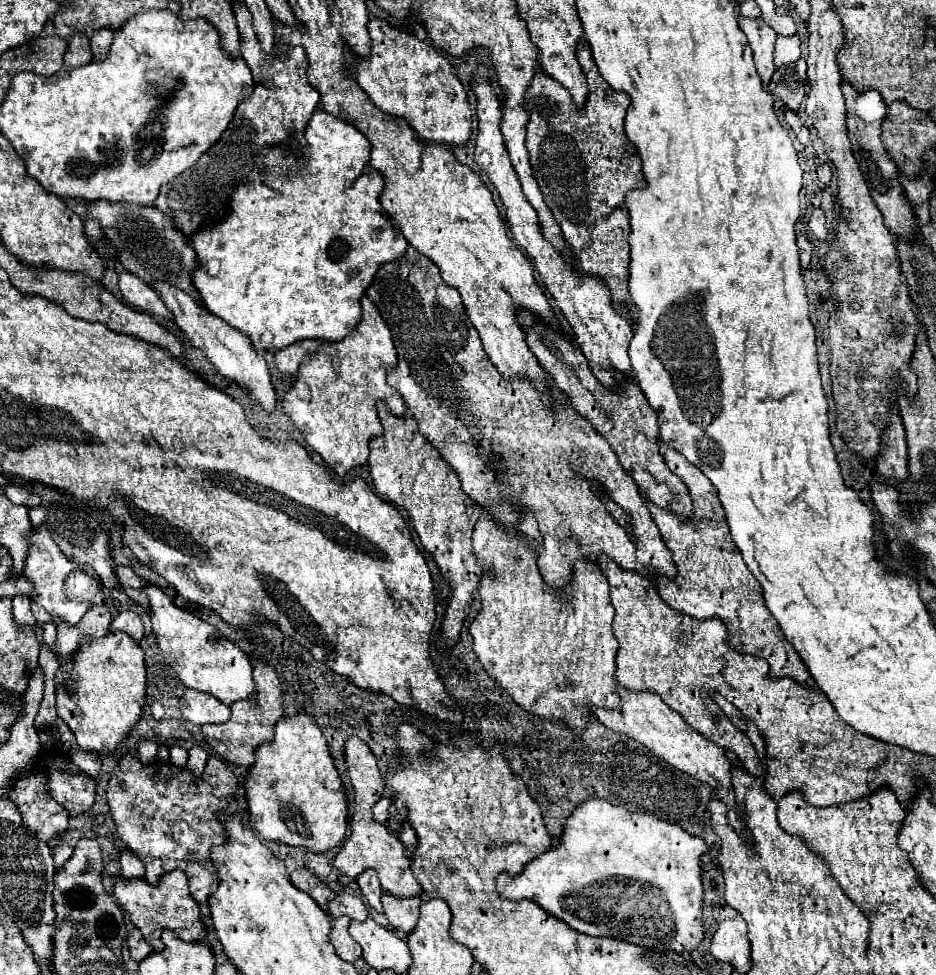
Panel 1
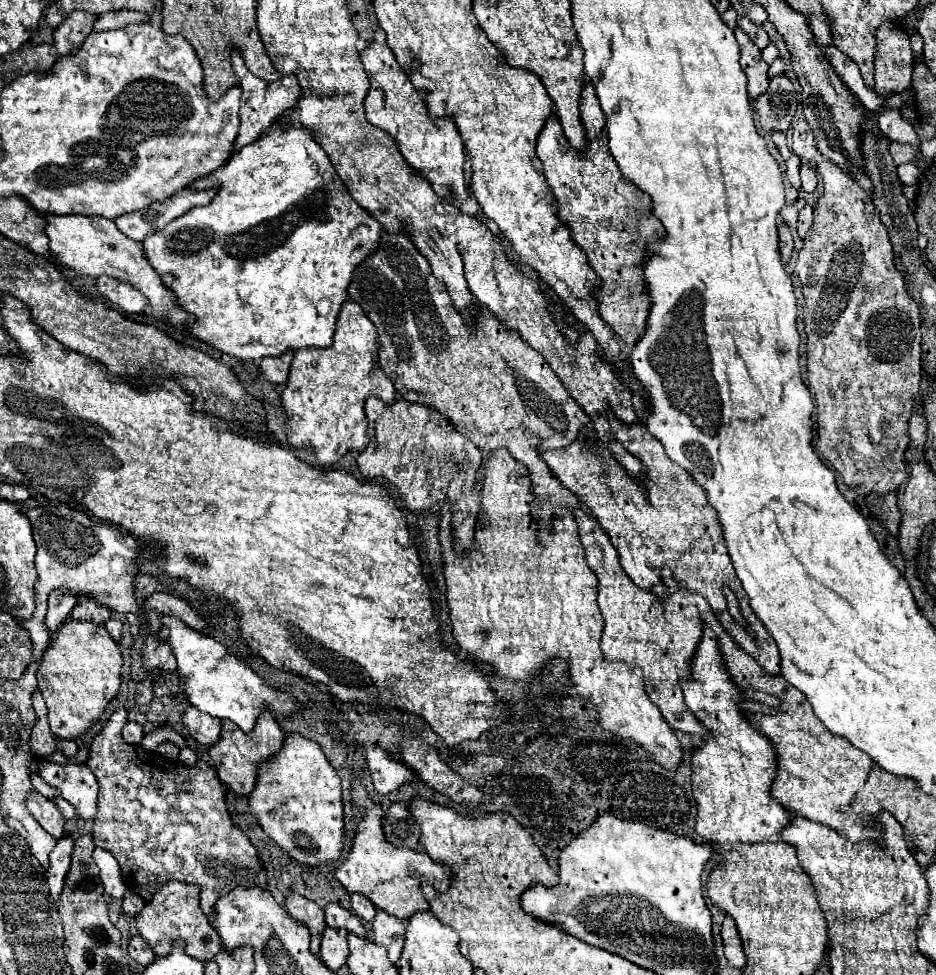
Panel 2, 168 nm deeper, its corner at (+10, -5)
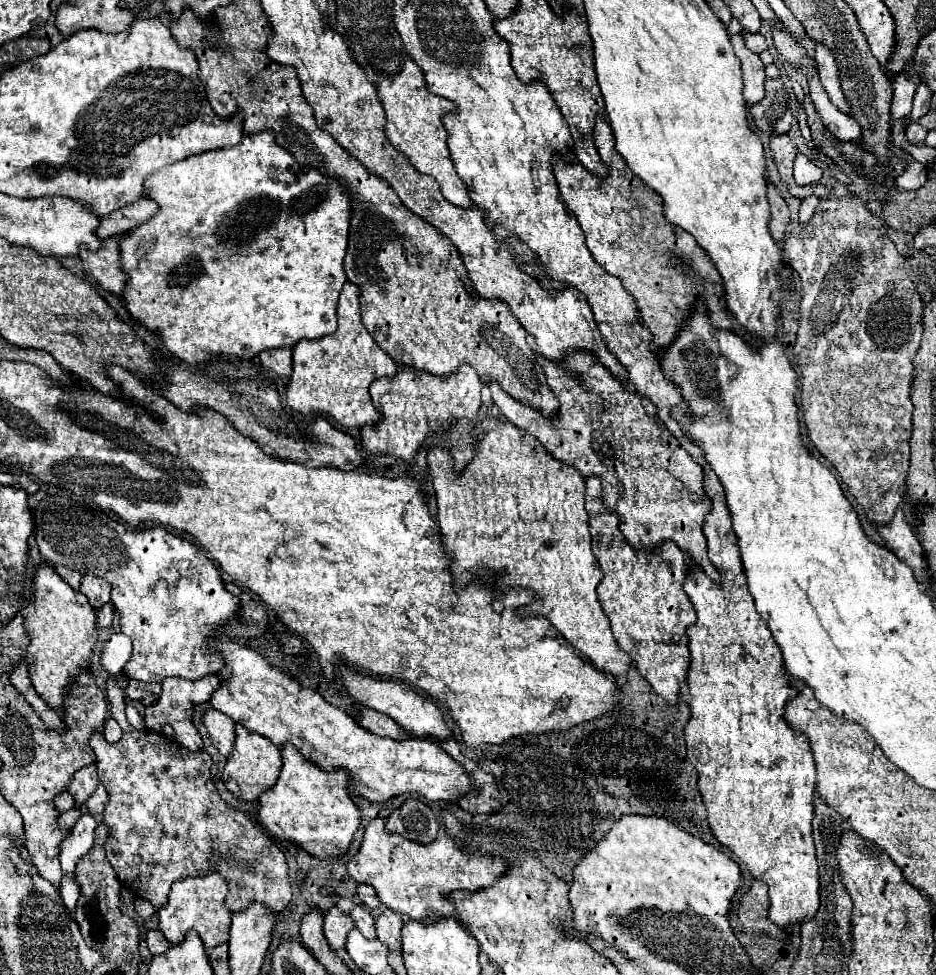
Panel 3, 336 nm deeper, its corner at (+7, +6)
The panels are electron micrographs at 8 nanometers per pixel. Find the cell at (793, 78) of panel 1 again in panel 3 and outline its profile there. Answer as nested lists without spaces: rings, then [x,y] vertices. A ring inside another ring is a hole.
[[[781,79],[765,81],[765,97],[749,109],[753,123],[759,131],[769,135],[783,135],[791,127],[791,109],[787,103],[787,89]]]

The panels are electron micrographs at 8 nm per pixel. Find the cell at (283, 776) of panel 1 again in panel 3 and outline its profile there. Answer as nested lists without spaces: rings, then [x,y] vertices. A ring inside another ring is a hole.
[[[293,745],[281,747],[283,767],[277,783],[259,797],[259,819],[277,839],[295,841],[311,857],[341,857],[359,827],[359,809],[347,791],[347,775],[341,771],[327,773],[309,763]]]

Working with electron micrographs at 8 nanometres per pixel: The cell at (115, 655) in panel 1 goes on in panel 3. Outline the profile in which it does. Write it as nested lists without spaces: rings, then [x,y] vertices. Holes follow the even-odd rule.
[[[39,563],[33,577],[33,617],[23,619],[25,633],[29,635],[29,645],[25,649],[23,661],[27,663],[31,683],[37,695],[53,709],[61,709],[69,685],[81,669],[89,667],[91,653],[95,649],[97,625],[95,609],[89,605],[87,597],[71,589],[51,565]]]

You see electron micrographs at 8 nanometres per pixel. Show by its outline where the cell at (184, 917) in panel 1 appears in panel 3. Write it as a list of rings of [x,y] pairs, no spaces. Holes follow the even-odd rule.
[[[217,873],[207,877],[187,877],[175,881],[169,893],[167,907],[157,909],[159,929],[163,931],[165,939],[171,941],[171,945],[179,945],[185,939],[187,931],[195,929],[201,935],[203,945],[207,949],[227,943],[229,925],[231,925],[231,913],[225,907],[227,893],[229,893],[229,883],[223,881],[223,877],[217,877]]]

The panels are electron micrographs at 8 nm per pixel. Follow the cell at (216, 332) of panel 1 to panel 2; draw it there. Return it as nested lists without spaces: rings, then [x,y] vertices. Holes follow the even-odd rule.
[[[50,214],[48,224],[46,224],[46,234],[50,238],[52,256],[62,266],[74,270],[78,276],[84,274],[84,276],[98,278],[98,276],[106,274],[110,278],[132,284],[138,292],[142,292],[150,300],[152,314],[158,320],[174,326],[182,332],[186,332],[188,326],[192,322],[196,322],[196,318],[190,312],[180,308],[176,296],[170,292],[170,288],[164,286],[158,272],[148,264],[140,244],[130,240],[128,236],[124,236],[112,220],[104,220],[104,218],[96,218],[96,216],[76,216],[76,214],[68,214],[68,216]]]

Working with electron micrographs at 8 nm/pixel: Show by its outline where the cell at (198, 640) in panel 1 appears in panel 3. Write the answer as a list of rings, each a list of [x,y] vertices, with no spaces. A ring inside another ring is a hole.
[[[221,637],[219,641],[211,643],[211,649],[217,649],[217,653],[221,653],[225,659],[223,683],[213,693],[211,705],[217,711],[233,717],[233,721],[241,723],[245,729],[259,733],[263,737],[269,737],[271,743],[277,747],[283,747],[285,743],[295,745],[303,753],[303,757],[307,757],[311,763],[315,763],[319,769],[325,769],[327,773],[335,769],[347,771],[353,781],[353,791],[351,791],[353,795],[357,793],[357,797],[363,797],[367,801],[387,801],[403,793],[419,793],[427,801],[449,801],[449,803],[455,801],[457,803],[461,797],[479,791],[477,785],[471,781],[469,773],[465,771],[465,767],[461,767],[461,763],[457,763],[445,749],[441,749],[441,745],[435,739],[397,741],[389,737],[375,737],[367,733],[365,729],[361,729],[355,723],[355,719],[351,719],[345,711],[329,705],[319,693],[315,693],[313,689],[301,687],[291,675],[283,673],[277,667],[271,667],[267,659],[259,655],[257,651],[249,647],[241,647],[233,643],[231,639],[223,641]]]

